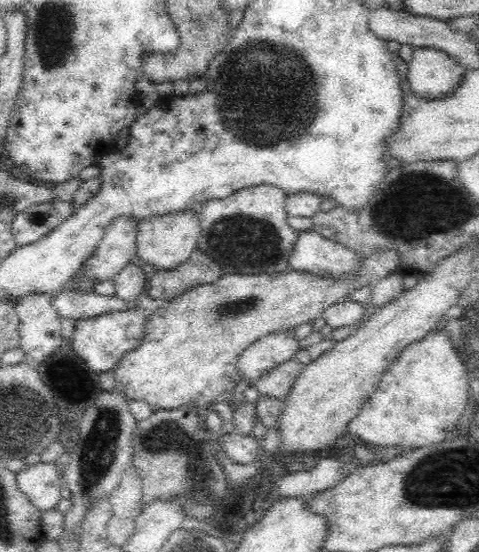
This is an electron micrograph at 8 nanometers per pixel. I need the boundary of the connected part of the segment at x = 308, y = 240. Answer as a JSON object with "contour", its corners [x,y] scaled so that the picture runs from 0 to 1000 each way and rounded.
{"contour":[[[653,411],[618,420],[599,475],[610,487],[660,493],[685,504],[720,500],[749,482],[741,455],[672,428]]]}

